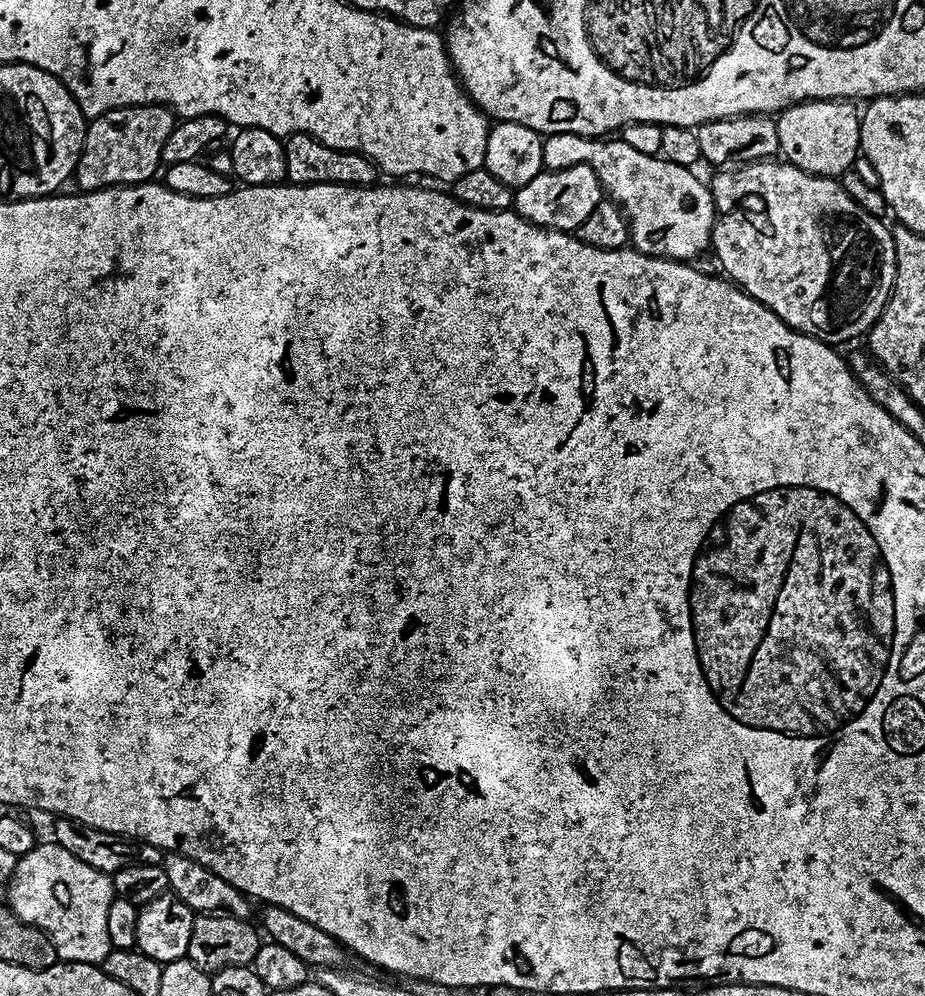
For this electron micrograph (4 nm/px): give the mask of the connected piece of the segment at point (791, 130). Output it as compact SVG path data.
M804 100L800 104L791 104L775 117L778 126L779 155L798 170L806 170L815 176L839 178L853 167L860 151L860 118L857 105L850 100Z

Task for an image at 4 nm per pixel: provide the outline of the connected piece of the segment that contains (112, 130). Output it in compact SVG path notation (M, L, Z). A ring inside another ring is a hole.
M131 104L89 119L84 130L84 149L76 163L74 184L79 191L97 192L121 184L146 184L162 168L162 146L170 138L177 117L164 104Z

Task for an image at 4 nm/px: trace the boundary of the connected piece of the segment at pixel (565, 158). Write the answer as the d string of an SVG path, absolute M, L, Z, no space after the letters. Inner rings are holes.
M569 132L549 133L543 139L543 164L547 171L569 169L570 166L588 164L598 174L603 195L623 210L628 219L628 234L631 247L642 254L661 256L667 260L695 261L709 251L712 242L712 224L716 220L716 204L712 200L712 190L695 176L692 168L683 168L659 155L647 156L634 146L626 146L623 138L588 138Z

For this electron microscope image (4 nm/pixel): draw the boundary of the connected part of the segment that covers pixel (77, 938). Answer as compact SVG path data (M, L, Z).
M58 842L51 843L37 843L35 848L17 859L14 874L6 885L6 903L15 916L22 918L22 922L33 924L48 935L61 961L70 964L103 965L113 950L110 933L106 930L106 913L114 899L112 877L109 873L94 870L94 866L86 866L86 862L74 858L74 854L70 854L70 850L66 850Z

